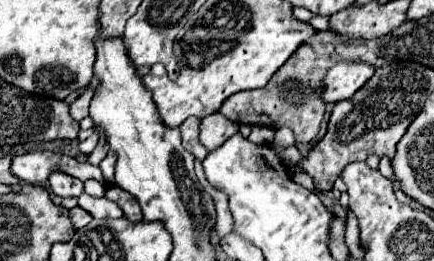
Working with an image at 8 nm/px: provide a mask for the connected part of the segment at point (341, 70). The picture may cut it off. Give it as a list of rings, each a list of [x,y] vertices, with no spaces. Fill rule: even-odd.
[[[341,62],[335,64],[327,76],[325,76],[325,90],[323,98],[325,102],[339,102],[345,98],[351,98],[371,76],[375,68],[367,62]]]

